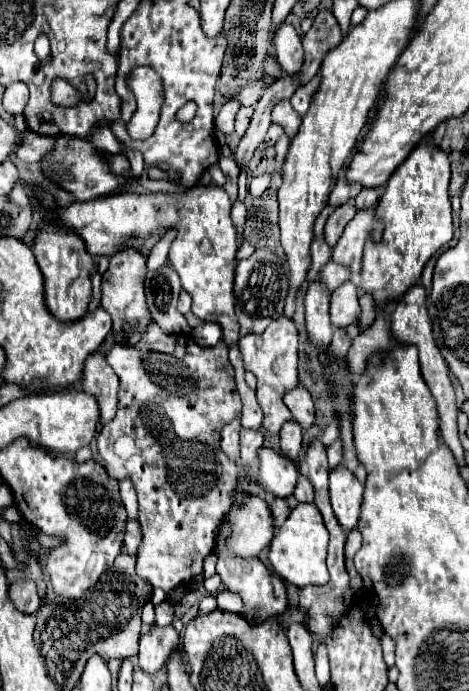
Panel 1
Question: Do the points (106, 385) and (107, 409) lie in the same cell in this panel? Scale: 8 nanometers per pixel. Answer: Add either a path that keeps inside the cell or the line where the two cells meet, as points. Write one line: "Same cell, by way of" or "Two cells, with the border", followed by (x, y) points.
Same cell, by way of (104, 397)

